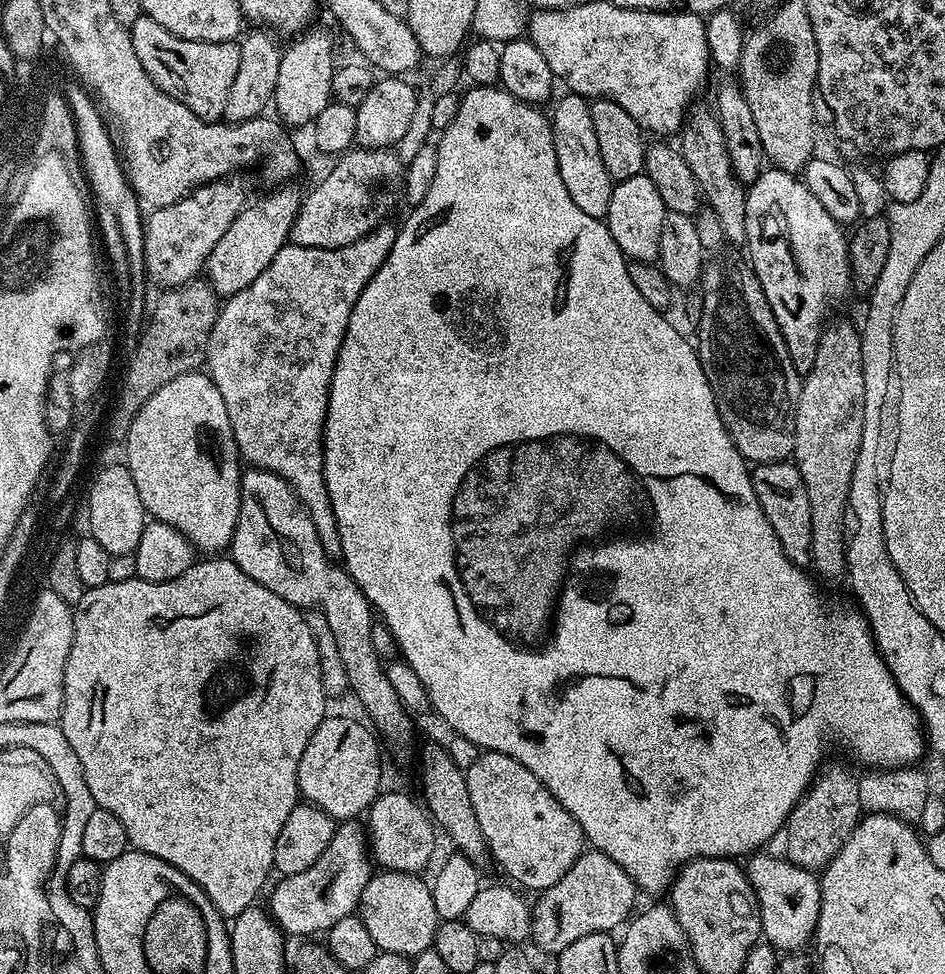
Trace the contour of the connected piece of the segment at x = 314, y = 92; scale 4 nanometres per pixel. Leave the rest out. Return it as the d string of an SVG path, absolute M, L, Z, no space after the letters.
M315 26L299 33L291 41L292 44L283 49L280 54L278 66L278 82L272 95L275 115L285 125L304 124L311 125L313 120L326 110L326 106L333 103L332 98L332 40L320 28Z

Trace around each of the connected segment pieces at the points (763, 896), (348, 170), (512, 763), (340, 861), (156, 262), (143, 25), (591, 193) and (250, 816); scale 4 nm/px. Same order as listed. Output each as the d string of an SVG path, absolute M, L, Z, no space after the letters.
M764 854L753 855L747 861L746 871L752 889L756 891L756 905L760 907L763 939L781 953L799 953L804 948L803 944L807 940L809 943L816 935L820 913L820 877L813 869L793 864L783 855L760 855Z
M359 146L353 147L351 150L343 153L335 161L336 164L316 185L312 188L312 193L305 195L300 201L300 209L294 220L294 226L292 227L292 235L290 237L291 243L298 246L310 246L311 248L321 248L322 250L334 250L335 248L341 248L342 246L350 246L350 242L358 242L366 234L370 234L376 229L379 224L385 223L389 219L388 212L392 212L396 208L396 203L401 203L402 193L404 191L404 169L406 167L405 161L401 160L395 151L386 148L362 148Z
M481 751L479 755L472 765L467 765L466 775L470 786L470 802L474 806L474 814L478 814L478 826L482 826L491 859L494 864L496 860L497 866L509 876L507 879L521 889L543 890L554 886L554 882L566 875L580 853L585 851L582 826L574 822L562 802L558 802L558 798L554 798L554 794L550 794L550 790L546 790L546 786L542 786L542 782L538 782L538 778L534 778L526 766L522 766L522 762L497 752Z
M359 819L346 820L337 823L326 850L322 850L314 866L279 881L281 884L273 890L272 901L266 904L266 908L285 937L312 938L315 932L327 933L334 922L359 909L362 890L366 890L366 882L370 882L373 874L374 861L365 825Z
M233 174L218 180L211 180L201 188L195 188L189 196L184 196L170 206L151 209L144 221L144 270L149 281L164 284L165 289L178 288L181 284L189 284L201 275L208 261L210 250L226 234L230 222L238 218L238 214L249 203L248 184L243 175Z
M140 15L130 26L134 54L138 54L138 62L156 85L170 98L178 98L182 106L190 106L198 118L209 122L221 119L226 110L226 98L230 94L230 85L234 82L234 74L238 74L239 43L226 42L194 42L186 38L178 38L166 30L166 26L158 26L154 18Z
M564 94L560 101L555 101L556 109L550 112L552 125L552 137L554 138L554 150L558 158L558 174L562 174L562 182L570 198L574 198L574 206L590 214L590 218L604 220L610 210L610 194L612 193L613 178L602 163L602 154L598 151L598 134L594 134L594 118L590 118L591 103L583 96Z
M204 558L204 561L202 560L194 562L190 566L190 570L186 570L186 574L182 574L170 582L146 582L139 578L126 582L109 580L107 584L85 591L84 597L74 606L72 618L74 638L70 646L70 658L66 658L66 666L64 667L64 705L60 711L58 723L62 734L66 734L66 739L70 741L74 754L78 754L78 762L82 762L82 774L86 778L86 786L90 786L90 794L94 794L96 807L110 810L110 814L114 814L114 818L118 818L118 822L122 822L122 826L126 826L129 845L135 851L145 852L154 858L162 858L162 862L174 866L182 874L186 874L207 894L210 902L218 909L221 916L231 918L242 914L242 910L253 907L257 903L256 895L263 890L268 875L273 875L274 842L278 842L278 834L282 831L286 818L290 818L290 810L294 810L294 806L298 802L300 796L298 762L302 762L302 750L306 750L306 742L310 742L310 734L314 734L314 730L318 730L318 726L324 721L326 697L322 686L322 670L318 662L318 646L314 644L314 638L310 634L310 626L305 613L290 602L278 598L278 594L274 594L274 590L266 590L266 586L254 582L254 578L250 578L250 574L242 571L230 558Z

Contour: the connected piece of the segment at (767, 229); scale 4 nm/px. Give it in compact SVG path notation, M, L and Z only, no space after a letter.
M775 166L761 171L758 179L751 181L746 198L746 245L747 259L756 271L758 282L766 294L766 302L770 302L770 310L778 322L778 330L782 330L782 338L786 342L786 350L790 350L790 362L794 362L794 370L801 374L814 366L814 354L818 350L820 336L824 333L826 319L824 311L835 300L840 300L853 287L852 267L848 257L848 236L842 225L810 194L799 175L784 172Z

